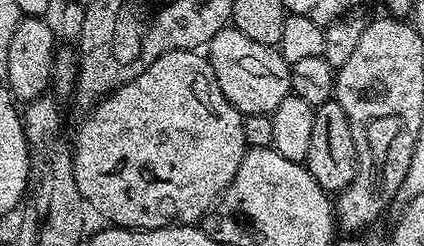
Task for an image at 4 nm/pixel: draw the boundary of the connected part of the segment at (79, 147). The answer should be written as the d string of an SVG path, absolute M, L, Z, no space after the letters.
M175 50L174 52L164 52L143 74L131 78L123 86L119 86L110 96L104 96L102 100L88 109L85 121L77 128L77 141L71 144L73 154L73 174L75 182L78 184L84 203L90 209L93 208L110 225L118 228L146 228L155 230L156 228L176 228L178 226L193 226L204 221L205 217L213 211L214 204L220 200L221 195L231 186L231 178L235 178L235 170L239 170L239 162L243 162L247 151L247 145L243 138L243 122L245 117L219 90L219 82L215 78L215 70L209 64L208 59L200 51Z

